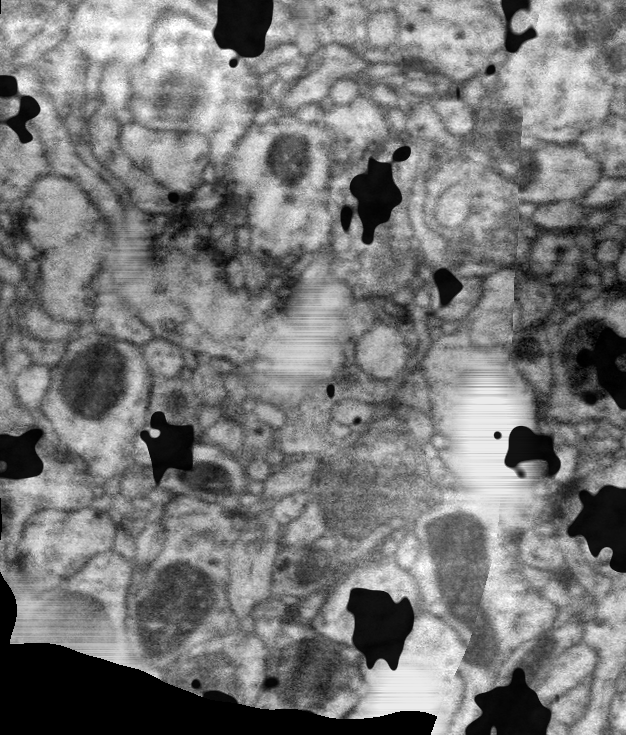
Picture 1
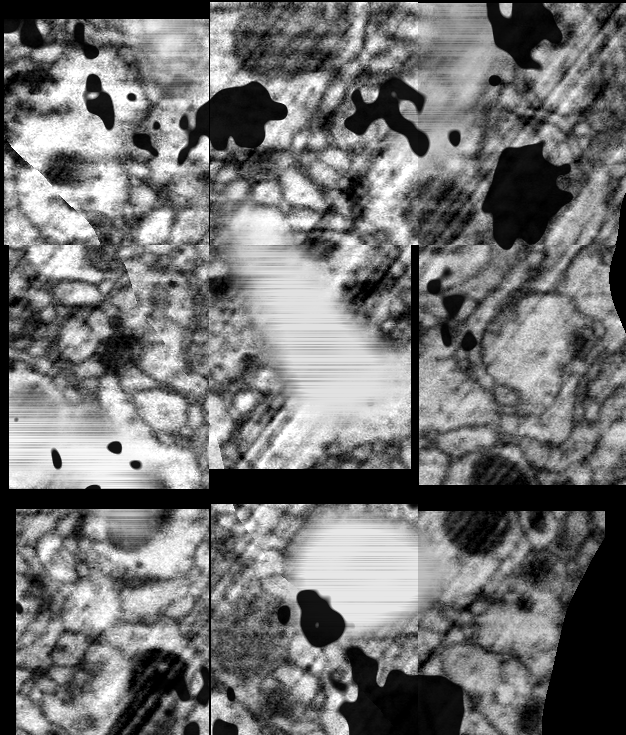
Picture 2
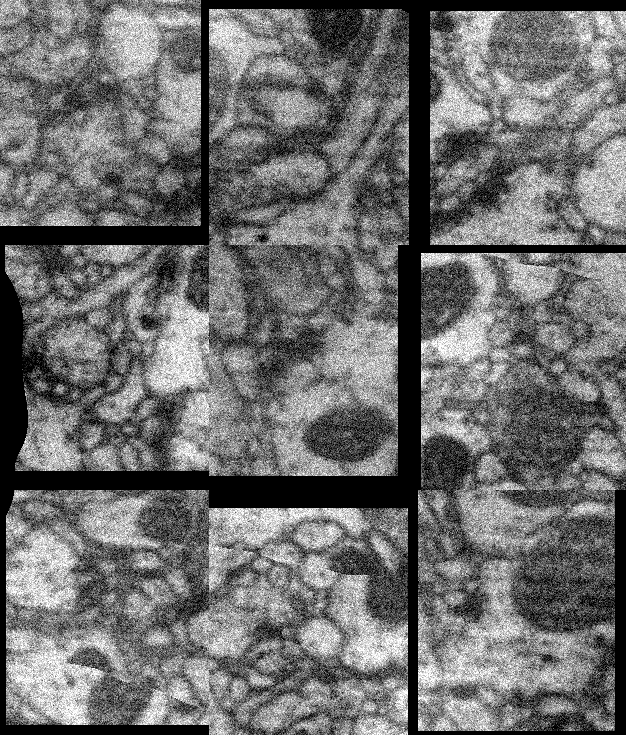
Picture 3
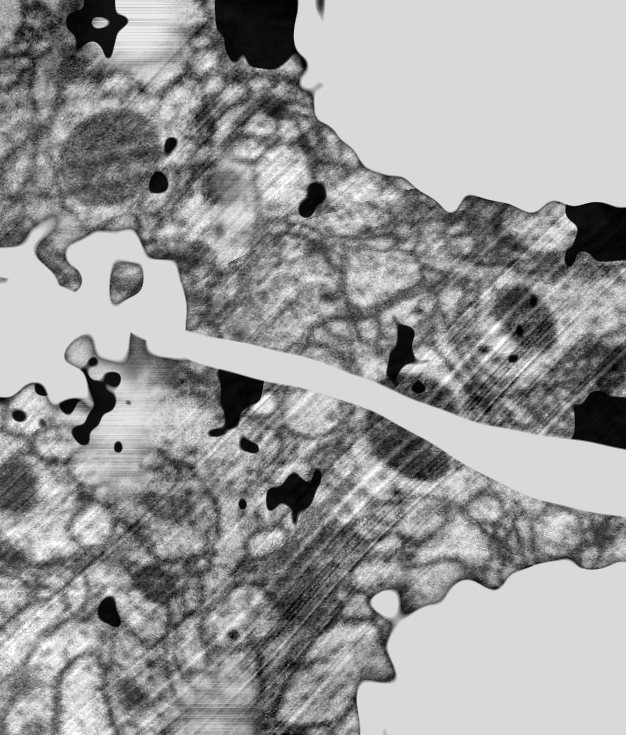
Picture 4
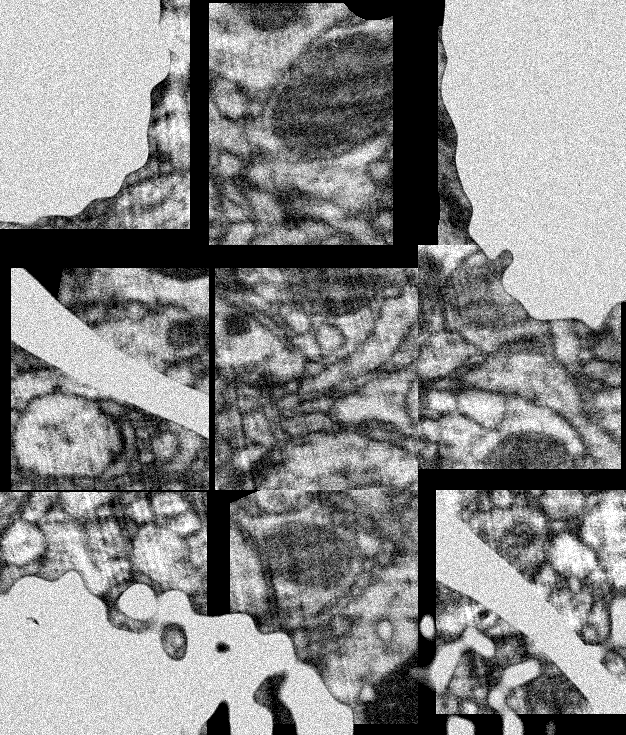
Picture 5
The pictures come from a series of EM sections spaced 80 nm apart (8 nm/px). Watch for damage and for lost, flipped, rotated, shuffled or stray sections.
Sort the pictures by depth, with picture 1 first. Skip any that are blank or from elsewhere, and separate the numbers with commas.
1, 2, 3, 4, 5

